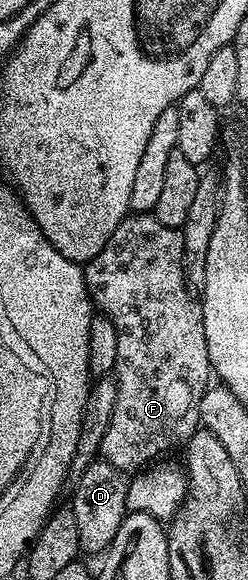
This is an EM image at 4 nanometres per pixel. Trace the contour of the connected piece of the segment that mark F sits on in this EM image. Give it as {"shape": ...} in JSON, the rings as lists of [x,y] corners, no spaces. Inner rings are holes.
{"shape":[[[132,213],[125,217],[122,223],[118,223],[114,235],[110,235],[106,247],[102,247],[102,251],[98,251],[96,258],[83,266],[84,278],[88,284],[88,294],[92,297],[95,308],[114,323],[116,334],[118,335],[118,353],[114,370],[114,380],[118,387],[118,403],[114,403],[110,427],[100,444],[99,456],[103,460],[110,462],[114,468],[120,470],[125,475],[135,474],[149,463],[163,458],[167,454],[164,453],[167,449],[176,449],[179,445],[180,448],[187,446],[189,439],[196,434],[197,429],[201,428],[200,404],[202,403],[202,395],[210,387],[210,380],[208,381],[208,377],[210,378],[208,344],[206,343],[204,311],[201,302],[197,298],[196,301],[192,298],[193,290],[185,280],[184,251],[184,234],[180,229],[166,227],[166,223],[162,223],[154,215]]]}

